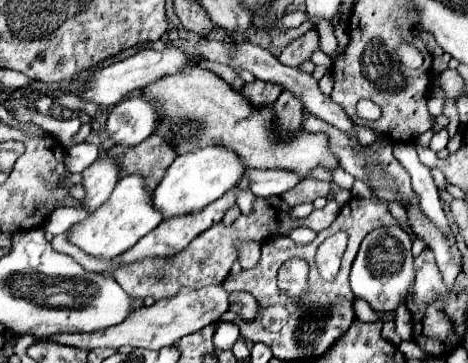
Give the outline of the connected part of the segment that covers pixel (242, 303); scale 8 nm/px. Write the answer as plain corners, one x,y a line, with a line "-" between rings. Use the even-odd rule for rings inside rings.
232,292
230,294
230,310
236,312
244,322
252,322
258,312
256,298
252,298
248,292

